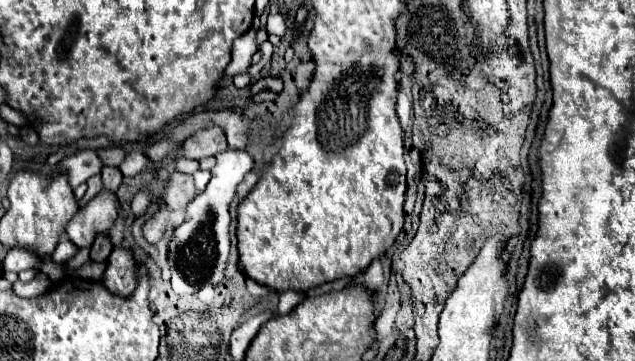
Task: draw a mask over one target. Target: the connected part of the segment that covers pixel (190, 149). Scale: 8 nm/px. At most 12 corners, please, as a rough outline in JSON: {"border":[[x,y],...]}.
{"border":[[211,126],[183,144],[185,158],[215,156],[227,148],[225,130]]}

